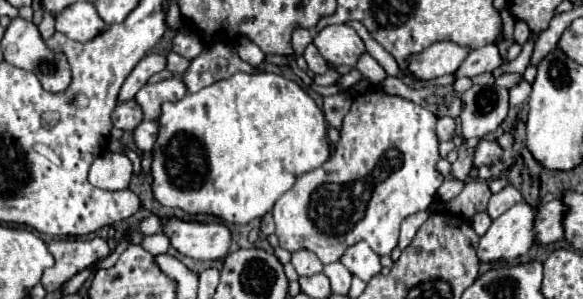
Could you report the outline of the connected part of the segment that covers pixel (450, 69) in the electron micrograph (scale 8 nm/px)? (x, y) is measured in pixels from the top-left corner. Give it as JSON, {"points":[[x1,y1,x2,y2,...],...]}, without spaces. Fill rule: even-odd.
{"points":[[440,41,432,43,418,55,410,55,406,59,406,67,418,79,436,79,448,73,456,73,468,53,470,49,466,47,460,47,452,41]]}

